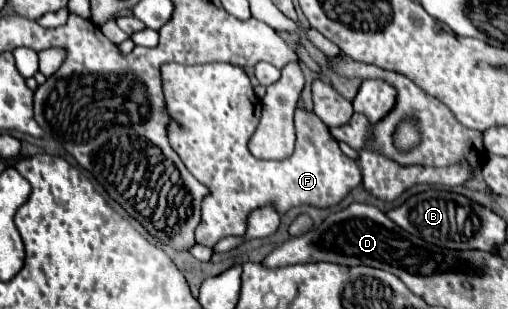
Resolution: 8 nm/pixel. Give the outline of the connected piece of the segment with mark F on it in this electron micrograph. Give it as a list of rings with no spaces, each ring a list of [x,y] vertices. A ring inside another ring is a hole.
[[[168,62],[160,68],[162,72],[162,88],[166,110],[170,114],[170,122],[166,126],[168,140],[174,152],[180,156],[188,172],[204,182],[210,190],[202,200],[202,220],[196,228],[196,242],[204,246],[214,246],[218,240],[226,236],[244,236],[246,232],[246,214],[254,208],[274,206],[278,214],[284,214],[296,206],[316,206],[330,208],[336,206],[348,192],[352,192],[362,182],[360,168],[354,160],[342,154],[338,148],[338,140],[330,134],[328,126],[314,114],[304,108],[296,110],[296,150],[286,160],[258,160],[248,150],[248,140],[258,126],[262,104],[254,94],[248,74],[234,64],[228,62],[212,62],[204,66],[182,66]]]

